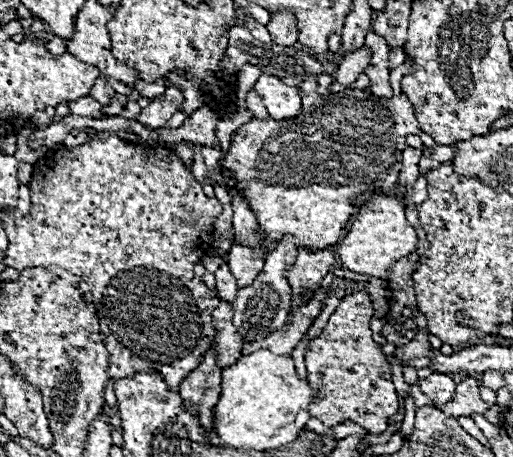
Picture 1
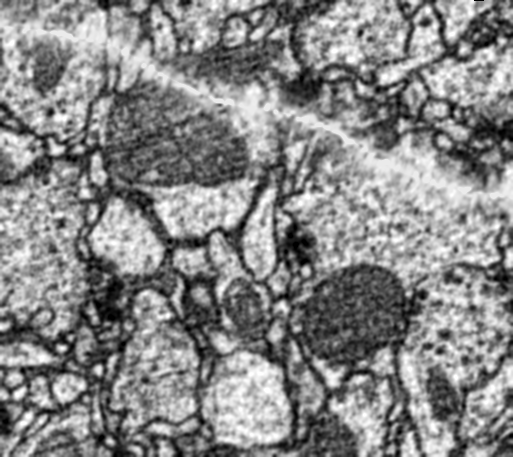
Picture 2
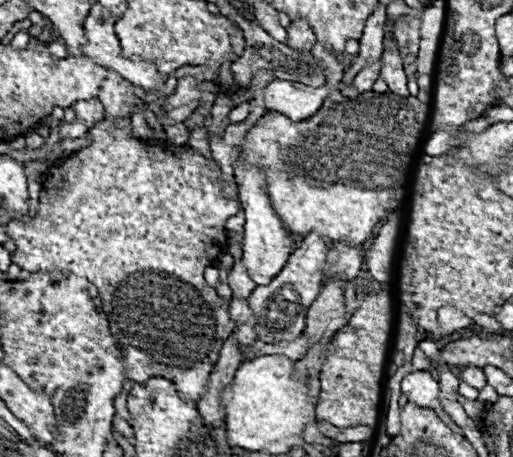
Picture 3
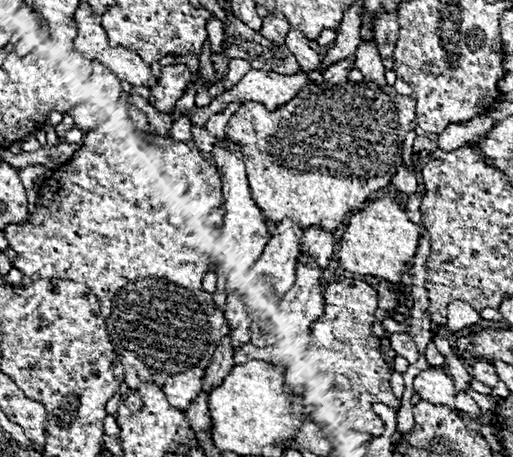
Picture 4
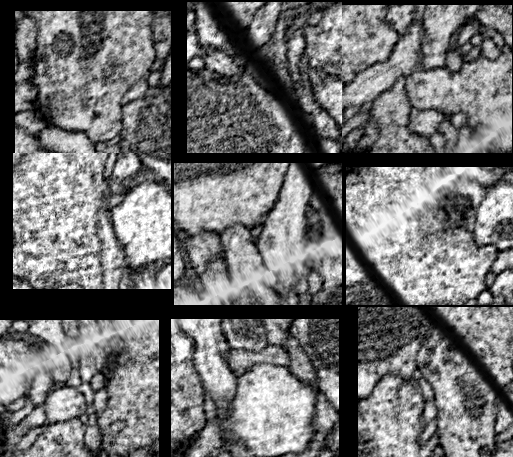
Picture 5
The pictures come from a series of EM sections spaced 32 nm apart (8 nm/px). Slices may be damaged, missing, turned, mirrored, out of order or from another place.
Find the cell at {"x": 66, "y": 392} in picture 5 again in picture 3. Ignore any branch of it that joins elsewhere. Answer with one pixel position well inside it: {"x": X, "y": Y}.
{"x": 420, "y": 387}

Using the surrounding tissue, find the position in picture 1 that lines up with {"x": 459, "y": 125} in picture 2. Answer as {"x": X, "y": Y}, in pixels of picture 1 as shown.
{"x": 59, "y": 123}

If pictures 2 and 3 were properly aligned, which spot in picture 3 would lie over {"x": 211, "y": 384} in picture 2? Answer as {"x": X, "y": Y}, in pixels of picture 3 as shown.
{"x": 306, "y": 388}

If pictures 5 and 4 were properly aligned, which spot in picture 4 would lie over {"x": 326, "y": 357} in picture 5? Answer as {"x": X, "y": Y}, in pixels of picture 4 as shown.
{"x": 195, "y": 357}

